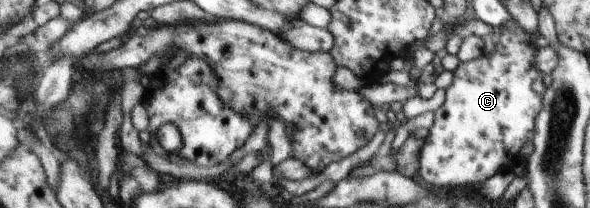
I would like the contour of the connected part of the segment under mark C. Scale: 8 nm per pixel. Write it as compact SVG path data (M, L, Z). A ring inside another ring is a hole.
M517 20L507 21L496 39L496 50L490 56L481 56L471 62L460 63L454 70L454 81L446 90L444 103L434 112L434 125L425 138L421 152L419 176L429 182L432 189L446 191L463 188L472 191L475 184L483 184L500 171L515 166L520 160L521 150L535 138L537 114L543 110L543 96L547 86L543 72L535 66L537 46L531 32L523 32Z

